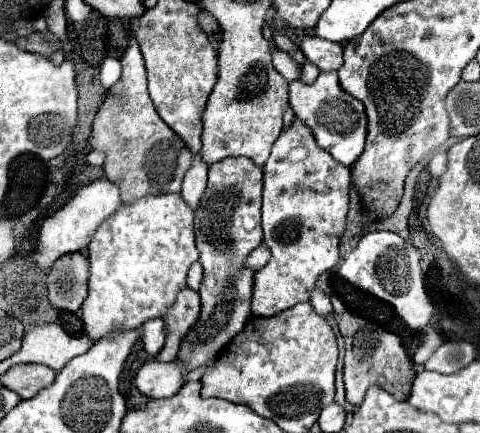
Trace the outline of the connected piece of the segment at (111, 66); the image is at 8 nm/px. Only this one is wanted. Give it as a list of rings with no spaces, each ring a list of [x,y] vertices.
[[[105,58],[99,78],[101,78],[101,84],[109,90],[121,78],[121,64],[119,64],[119,60],[117,58]]]

